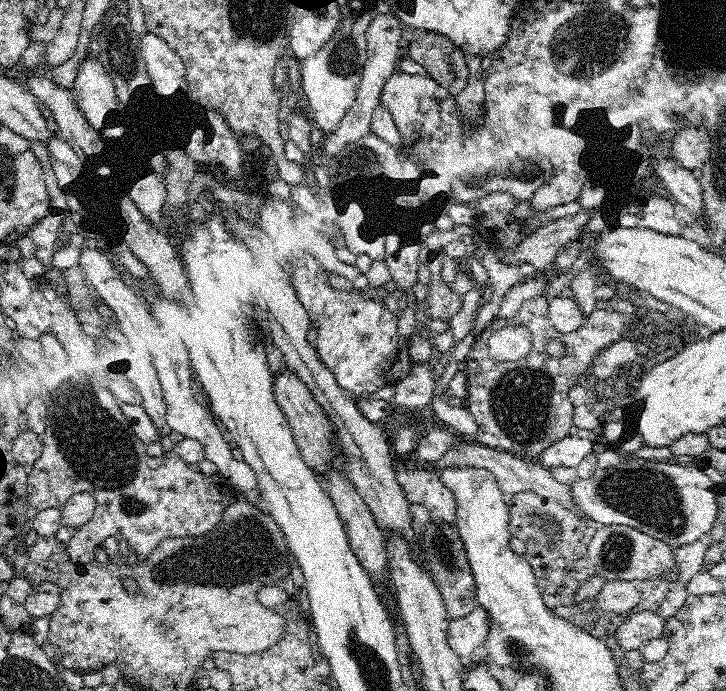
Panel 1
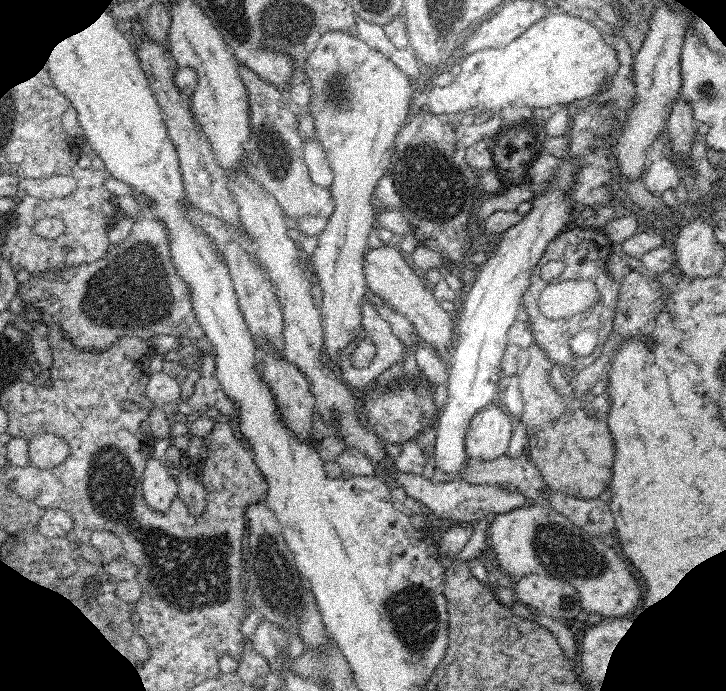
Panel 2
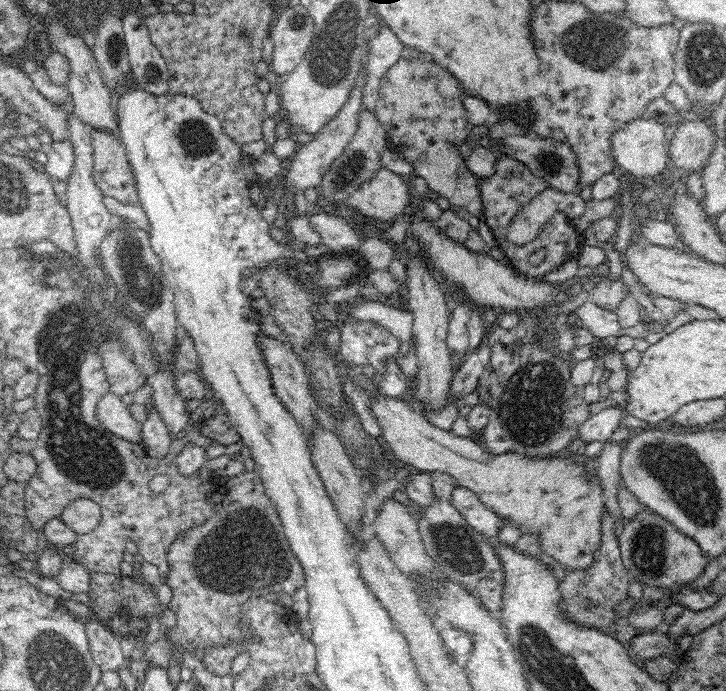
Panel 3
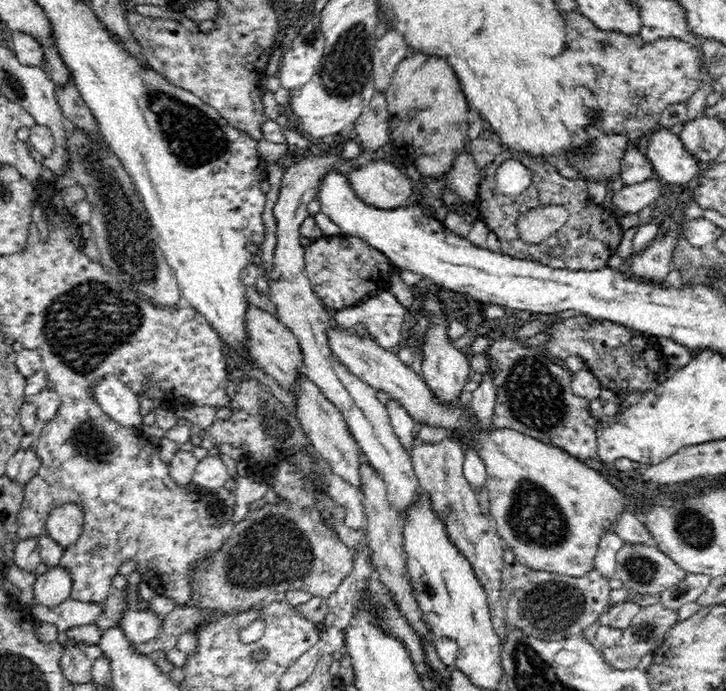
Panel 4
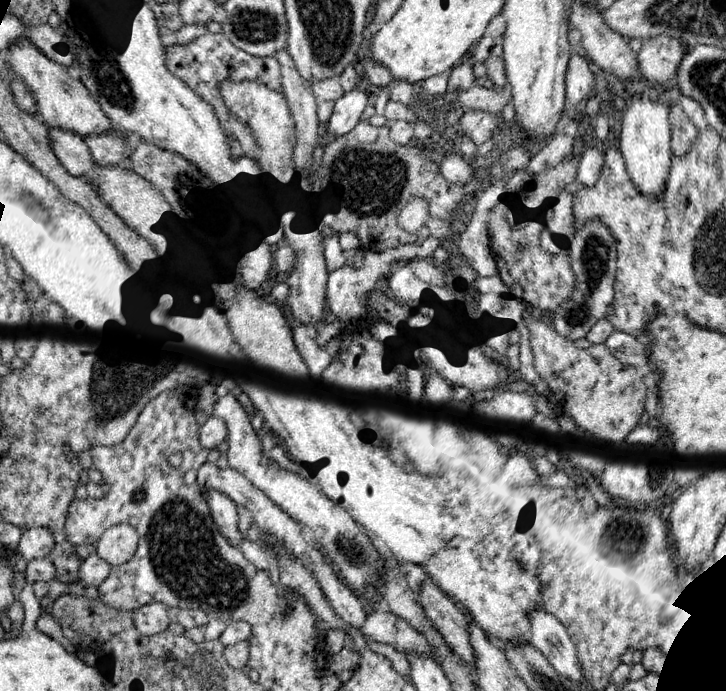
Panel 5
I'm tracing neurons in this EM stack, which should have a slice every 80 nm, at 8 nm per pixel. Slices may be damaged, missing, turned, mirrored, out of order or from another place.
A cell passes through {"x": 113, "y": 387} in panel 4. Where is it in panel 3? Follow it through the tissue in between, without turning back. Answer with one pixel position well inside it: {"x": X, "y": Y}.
{"x": 113, "y": 414}

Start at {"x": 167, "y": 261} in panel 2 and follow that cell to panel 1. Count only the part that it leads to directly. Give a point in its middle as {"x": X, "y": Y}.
{"x": 197, "y": 598}

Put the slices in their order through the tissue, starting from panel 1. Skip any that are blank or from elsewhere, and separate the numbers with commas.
1, 5, 3, 2, 4

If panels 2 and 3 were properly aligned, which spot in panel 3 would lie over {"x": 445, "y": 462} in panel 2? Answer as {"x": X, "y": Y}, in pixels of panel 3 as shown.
{"x": 328, "y": 207}

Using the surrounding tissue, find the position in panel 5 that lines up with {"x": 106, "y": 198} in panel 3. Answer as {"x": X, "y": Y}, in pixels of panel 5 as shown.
{"x": 419, "y": 626}

